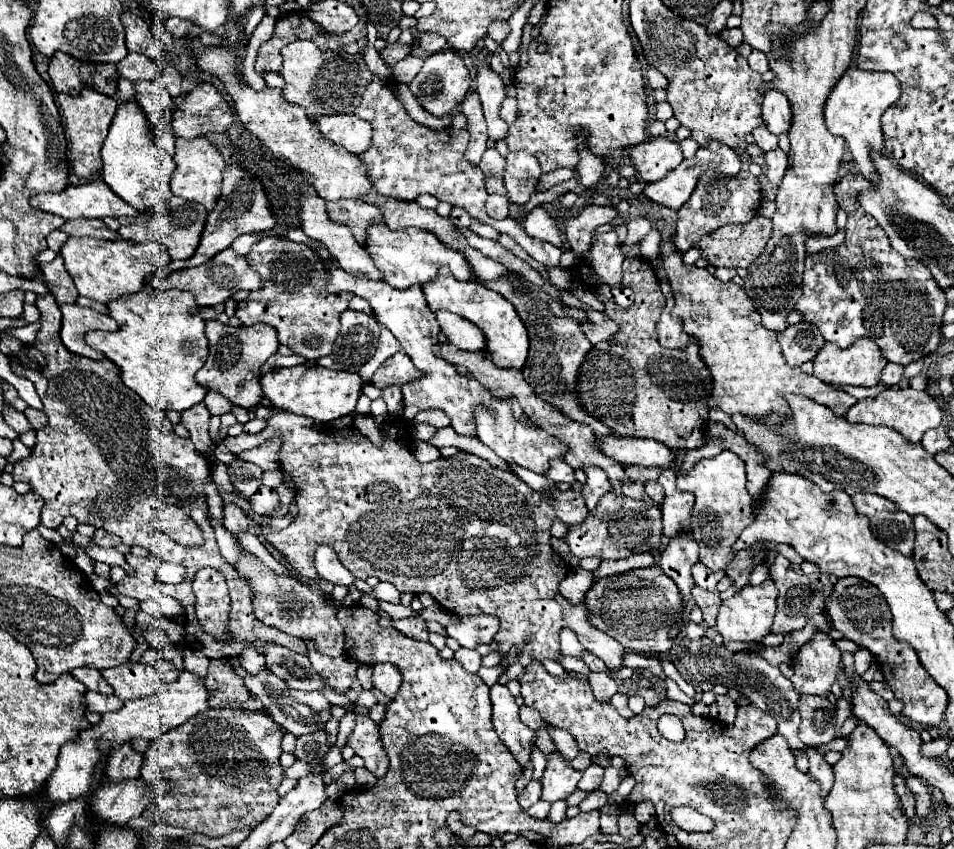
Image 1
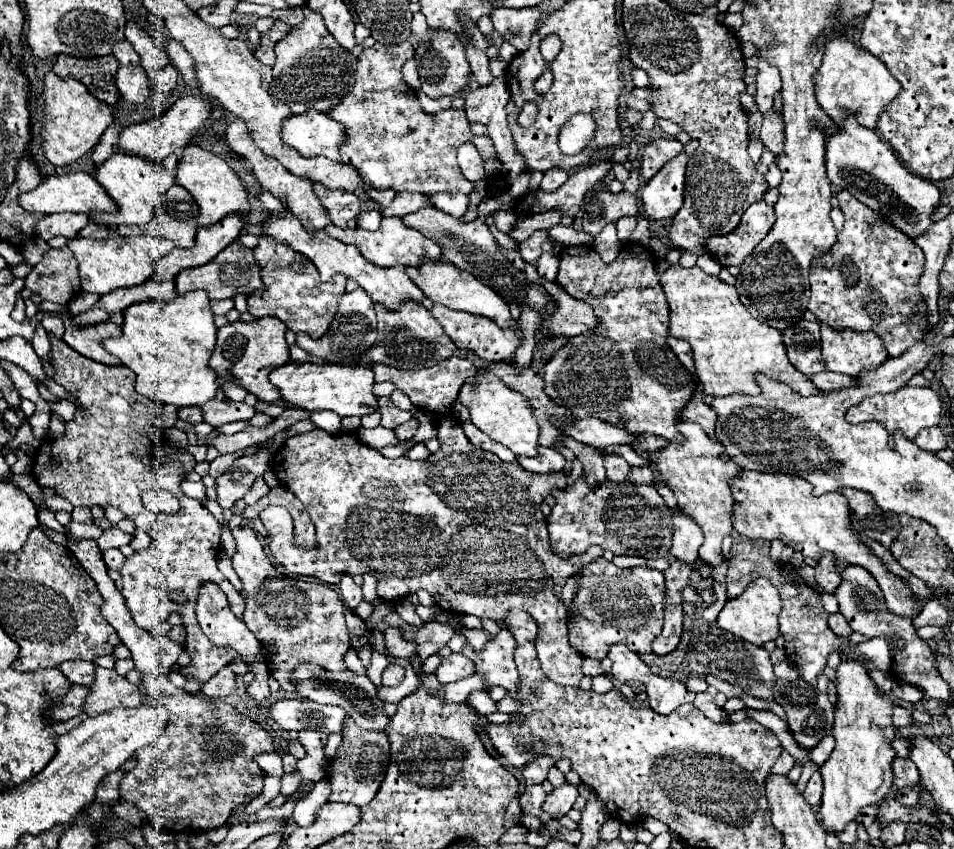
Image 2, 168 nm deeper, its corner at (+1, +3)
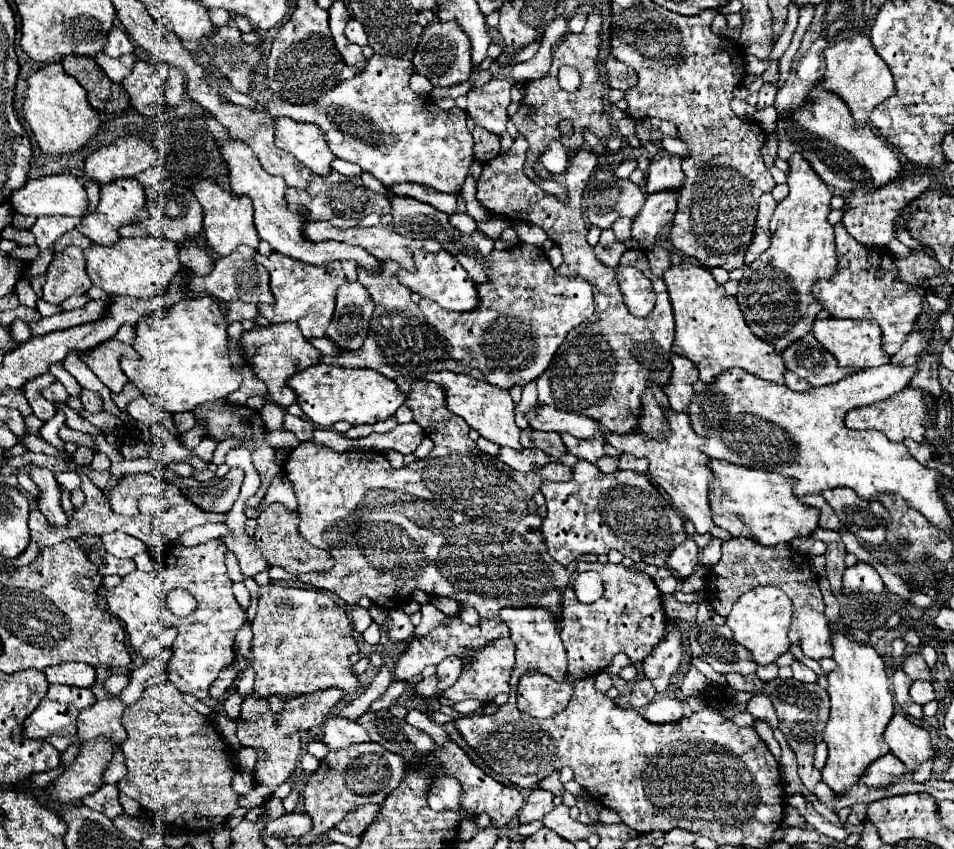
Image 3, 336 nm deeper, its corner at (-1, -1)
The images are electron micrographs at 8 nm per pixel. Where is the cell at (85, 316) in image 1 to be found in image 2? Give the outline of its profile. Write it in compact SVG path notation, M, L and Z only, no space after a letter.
M65 311L63 313L63 323L65 323L65 335L63 341L67 345L71 345L71 349L75 349L77 353L105 363L105 365L119 365L121 361L117 357L113 357L111 353L107 353L101 347L101 341L107 337L119 337L121 335L121 327L111 323L111 321L103 321L103 323L95 323L95 325L83 325L83 327L75 327L73 325L73 313Z

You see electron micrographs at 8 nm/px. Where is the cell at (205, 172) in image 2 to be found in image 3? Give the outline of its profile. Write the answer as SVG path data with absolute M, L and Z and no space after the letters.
M209 179L195 183L193 193L203 207L203 235L207 239L207 245L217 255L229 255L239 245L249 245L249 247L257 249L259 235L257 235L257 229L253 225L253 205L251 205L251 201L231 197L231 193L223 191L215 181L209 181Z

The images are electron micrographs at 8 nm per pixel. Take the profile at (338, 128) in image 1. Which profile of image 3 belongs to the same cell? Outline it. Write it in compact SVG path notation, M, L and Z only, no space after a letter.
M275 119L275 145L279 149L295 155L305 167L309 167L315 175L325 177L331 171L331 161L335 155L323 141L323 133L319 133L317 125L305 125L297 121Z

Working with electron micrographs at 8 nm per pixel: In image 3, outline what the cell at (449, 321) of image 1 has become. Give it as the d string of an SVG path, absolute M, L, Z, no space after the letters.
M517 243L503 251L493 251L485 265L485 293L479 291L479 303L475 309L457 313L439 307L431 299L421 299L419 307L425 313L427 321L449 341L449 345L453 347L451 357L457 363L469 369L479 369L483 373L483 379L499 389L511 389L515 385L525 387L549 367L555 351L559 349L567 333L595 313L593 289L581 275L557 275L543 249L527 243Z

